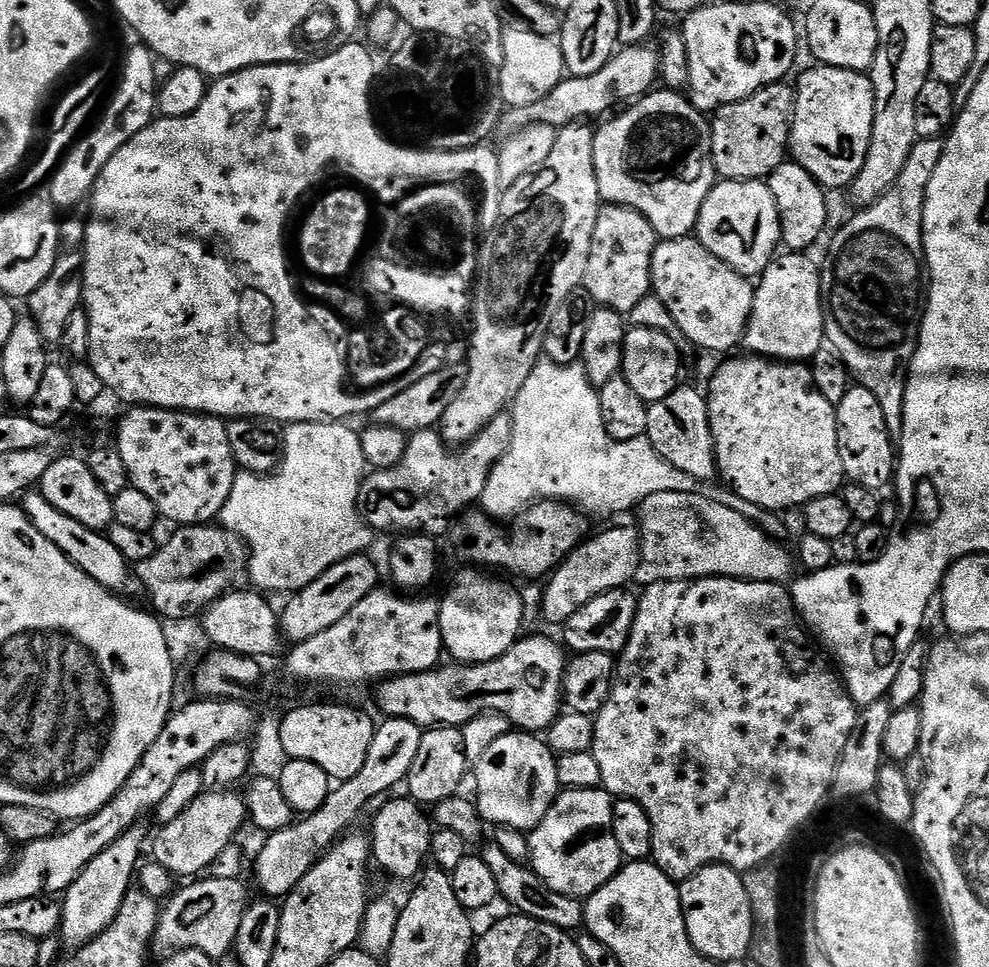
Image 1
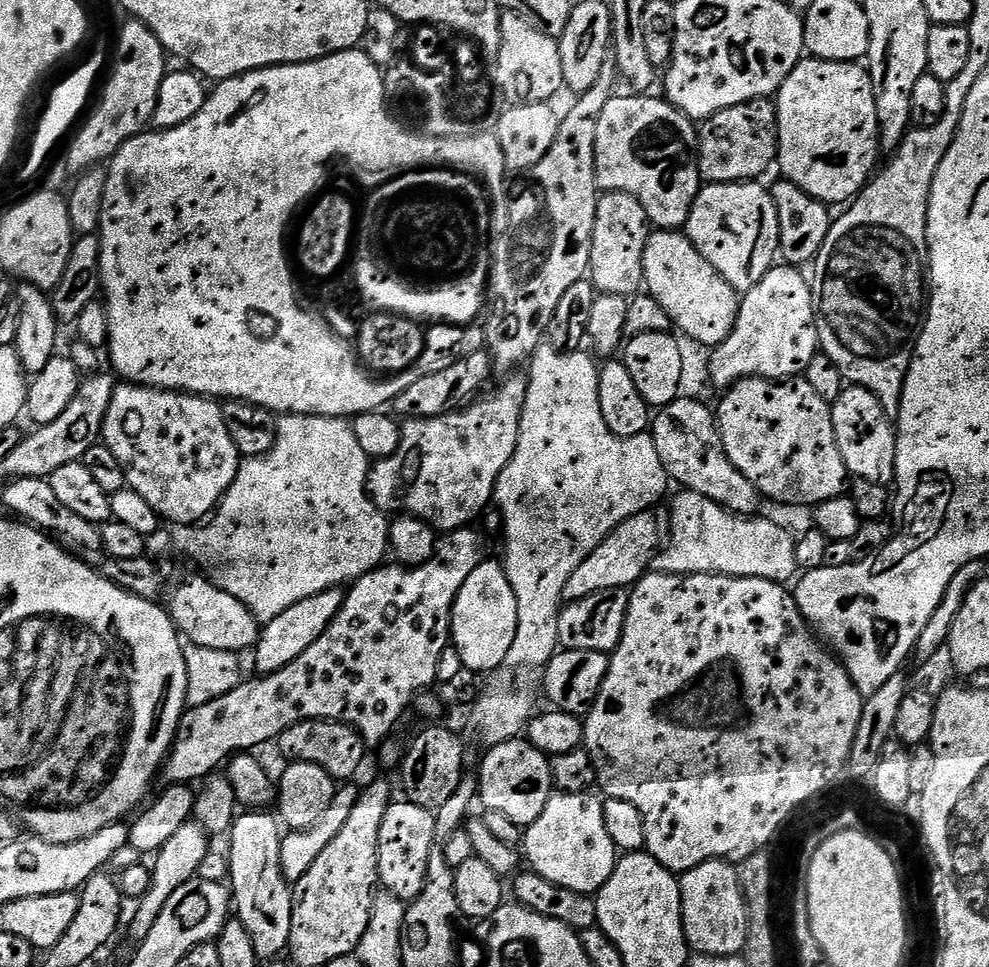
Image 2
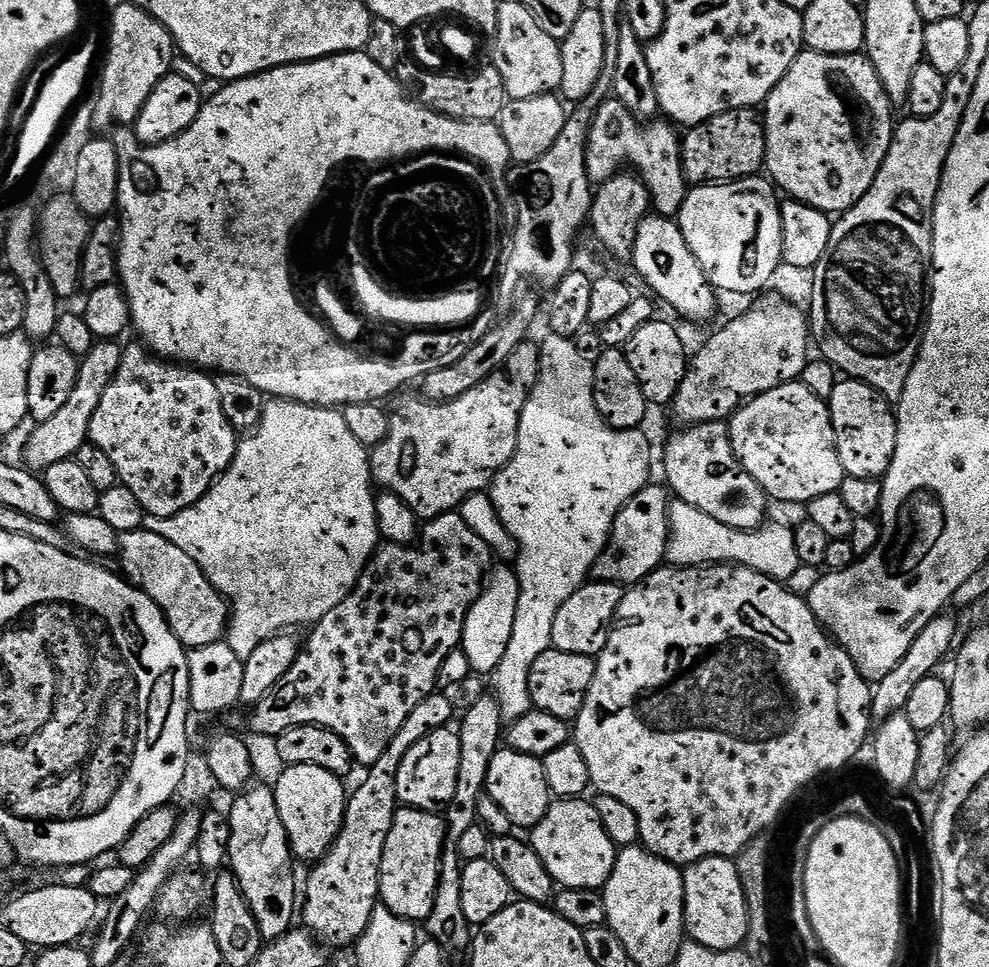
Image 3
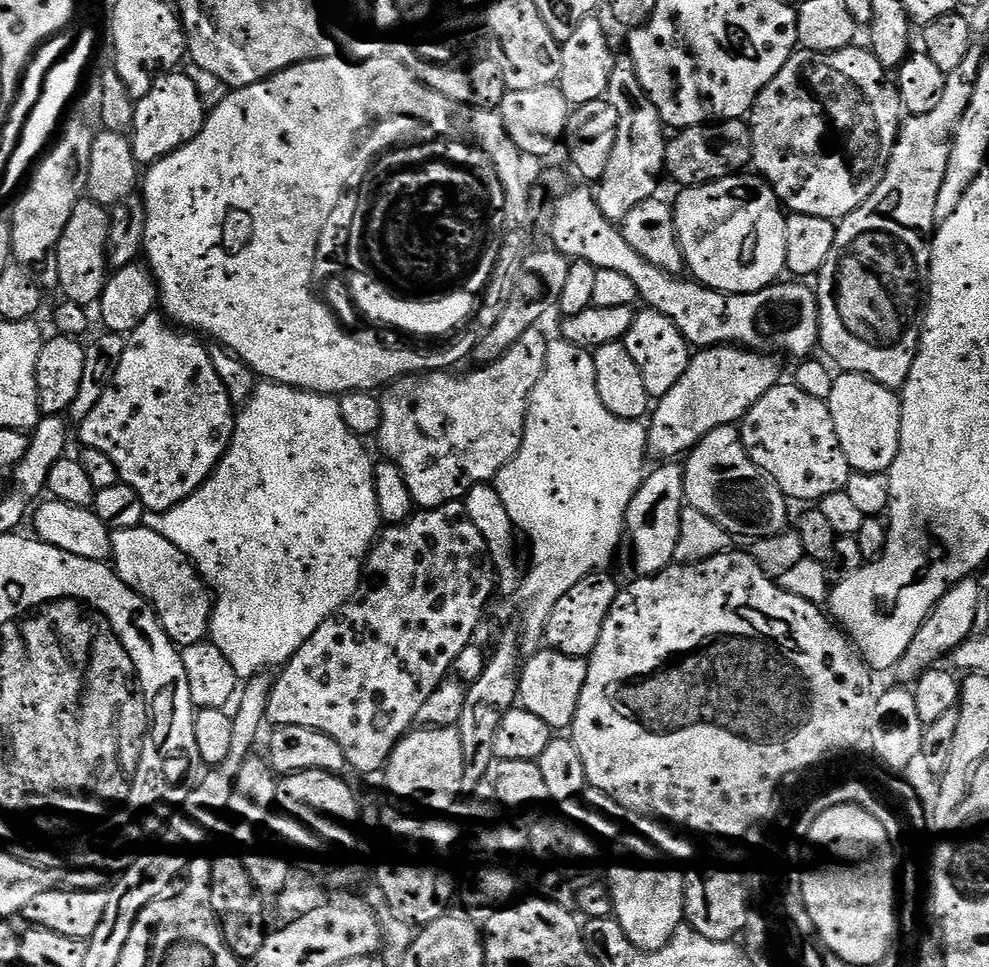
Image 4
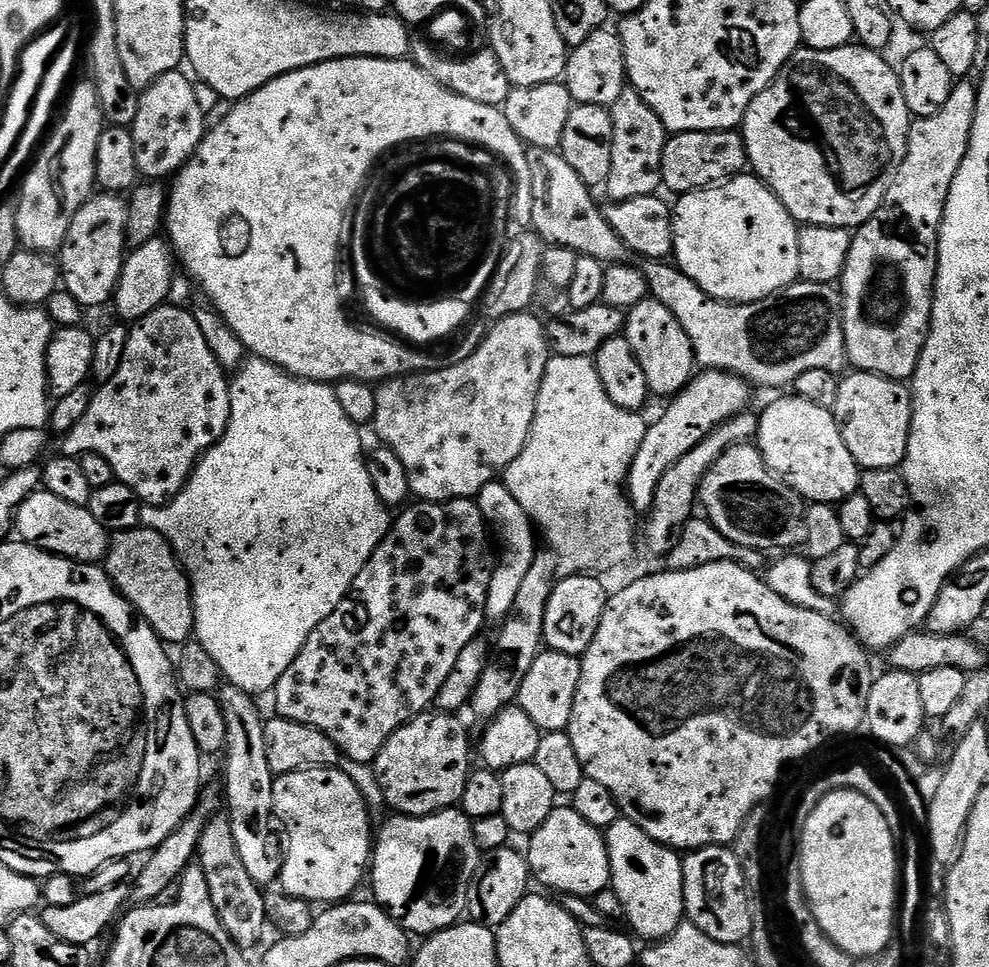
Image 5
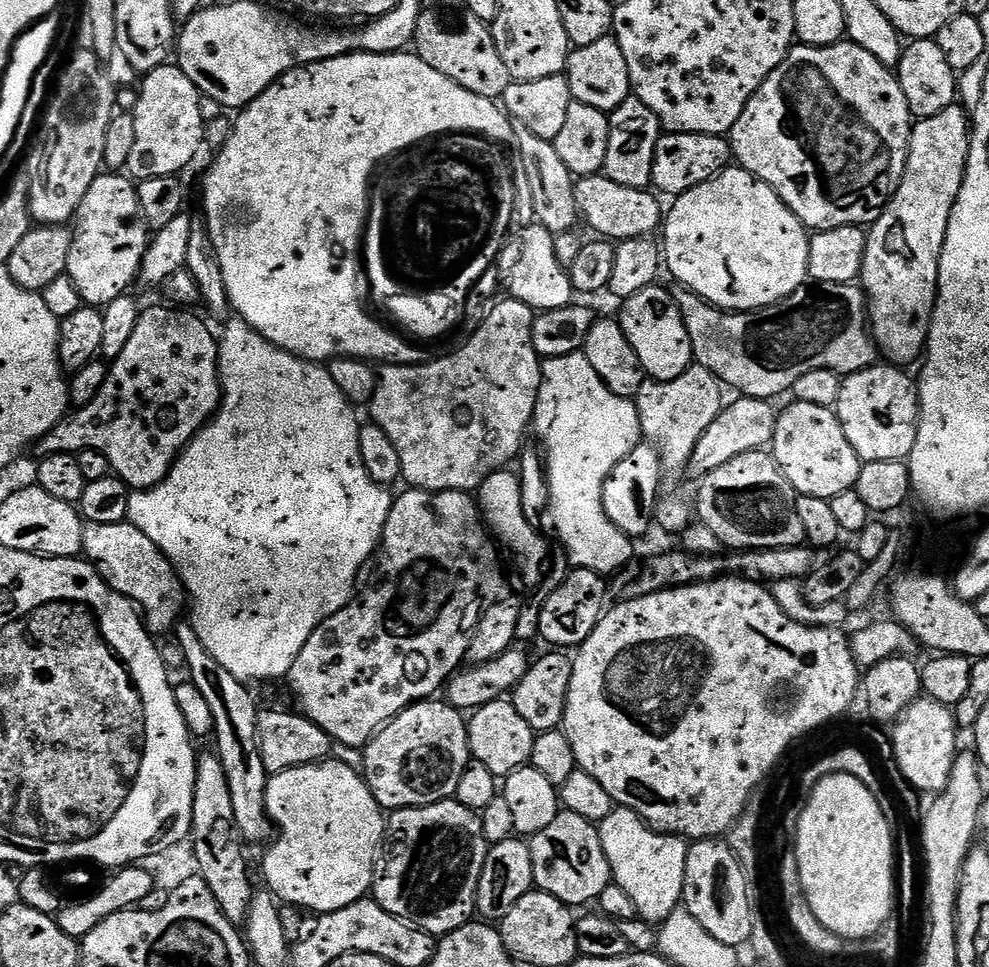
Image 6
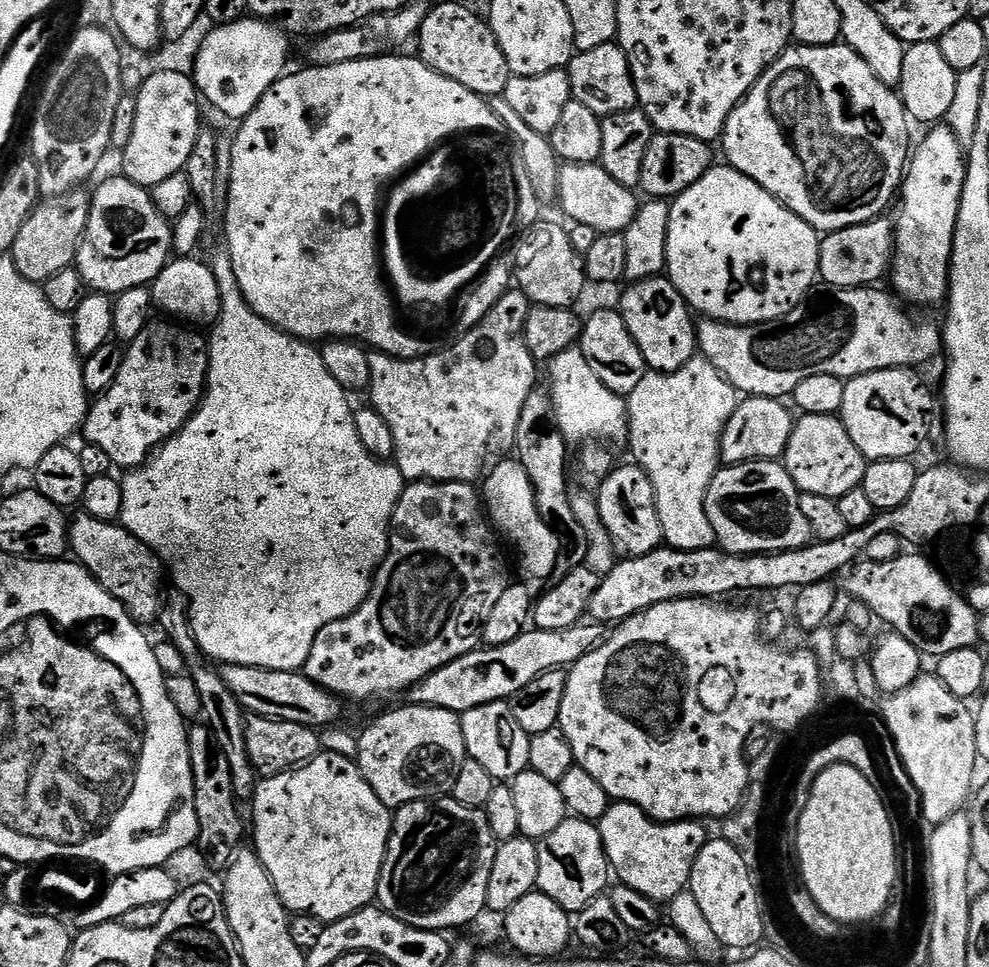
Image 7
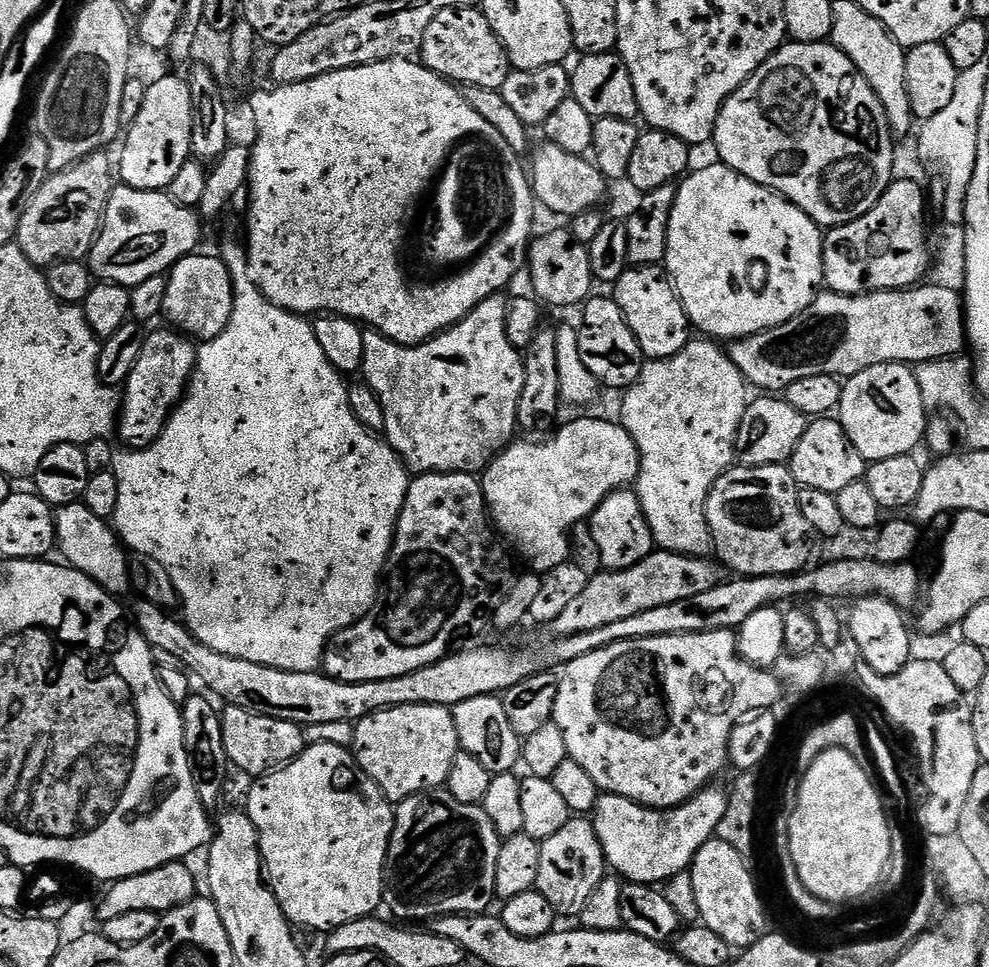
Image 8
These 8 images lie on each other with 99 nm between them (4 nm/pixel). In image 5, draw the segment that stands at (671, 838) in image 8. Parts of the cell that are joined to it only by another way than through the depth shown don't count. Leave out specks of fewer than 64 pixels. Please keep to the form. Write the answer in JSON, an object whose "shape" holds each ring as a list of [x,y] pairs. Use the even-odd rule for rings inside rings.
{"shape":[[[626,819],[615,820],[606,830],[608,842],[608,857],[612,867],[611,887],[618,894],[624,907],[623,919],[628,920],[627,927],[641,941],[655,942],[665,940],[674,930],[678,930],[680,924],[685,923],[686,913],[684,911],[684,862],[681,853],[674,848],[667,848],[659,844],[654,838],[650,838],[634,822]]]}

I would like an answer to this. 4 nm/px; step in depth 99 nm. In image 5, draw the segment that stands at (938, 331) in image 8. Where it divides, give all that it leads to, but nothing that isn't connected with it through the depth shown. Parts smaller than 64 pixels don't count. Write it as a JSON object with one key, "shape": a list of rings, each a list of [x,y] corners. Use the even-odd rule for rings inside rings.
{"shape":[[[641,259],[638,264],[648,283],[651,299],[662,302],[682,322],[686,338],[690,338],[692,352],[701,369],[714,372],[732,372],[747,380],[749,385],[760,388],[784,388],[795,385],[798,374],[806,370],[830,370],[843,373],[848,364],[844,321],[840,319],[840,293],[831,284],[789,284],[783,292],[767,296],[749,304],[734,304],[707,296],[690,278],[672,262]]]}

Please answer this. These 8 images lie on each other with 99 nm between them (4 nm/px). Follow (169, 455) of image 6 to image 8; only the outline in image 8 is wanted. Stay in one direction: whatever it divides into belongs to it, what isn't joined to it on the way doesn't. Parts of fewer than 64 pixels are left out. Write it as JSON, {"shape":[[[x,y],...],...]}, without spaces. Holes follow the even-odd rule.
{"shape":[[[165,327],[147,333],[142,354],[138,356],[138,362],[134,362],[134,370],[122,388],[118,436],[120,432],[120,440],[124,443],[121,445],[132,450],[149,448],[163,434],[172,411],[184,399],[196,371],[197,345],[187,335]]]}

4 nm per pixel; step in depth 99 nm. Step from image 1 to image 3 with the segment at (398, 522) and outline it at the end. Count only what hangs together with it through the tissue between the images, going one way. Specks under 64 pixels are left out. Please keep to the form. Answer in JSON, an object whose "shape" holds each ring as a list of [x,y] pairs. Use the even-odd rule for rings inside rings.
{"shape":[[[532,343],[520,344],[499,372],[490,374],[490,378],[474,386],[474,390],[466,390],[466,394],[462,394],[462,398],[454,398],[454,402],[435,404],[420,394],[397,395],[394,400],[396,405],[390,408],[390,434],[386,434],[384,441],[370,452],[373,481],[383,491],[398,494],[424,522],[431,522],[447,512],[455,512],[466,498],[475,492],[484,492],[516,453],[522,410],[536,379],[540,377],[540,344]]]}

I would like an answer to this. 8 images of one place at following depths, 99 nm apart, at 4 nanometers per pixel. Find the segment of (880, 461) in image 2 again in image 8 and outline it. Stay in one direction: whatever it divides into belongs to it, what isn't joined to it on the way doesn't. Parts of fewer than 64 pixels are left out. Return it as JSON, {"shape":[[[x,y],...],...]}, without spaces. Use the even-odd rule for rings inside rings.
{"shape":[[[879,364],[870,366],[870,370],[862,370],[858,374],[847,377],[843,381],[844,389],[838,409],[838,419],[846,430],[854,450],[862,454],[865,462],[882,458],[898,458],[915,453],[916,447],[925,439],[926,413],[922,404],[922,395],[916,381],[916,373],[906,364]]]}

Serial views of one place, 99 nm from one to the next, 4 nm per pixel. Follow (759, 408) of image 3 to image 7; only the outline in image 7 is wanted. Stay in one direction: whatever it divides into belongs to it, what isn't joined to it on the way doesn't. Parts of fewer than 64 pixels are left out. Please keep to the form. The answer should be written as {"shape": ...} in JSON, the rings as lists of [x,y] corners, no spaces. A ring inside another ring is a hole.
{"shape":[[[822,414],[801,415],[793,423],[790,442],[784,451],[782,463],[801,492],[822,494],[834,501],[863,485],[864,472],[869,465],[858,446],[850,442],[850,434],[846,434],[846,426],[839,415]]]}

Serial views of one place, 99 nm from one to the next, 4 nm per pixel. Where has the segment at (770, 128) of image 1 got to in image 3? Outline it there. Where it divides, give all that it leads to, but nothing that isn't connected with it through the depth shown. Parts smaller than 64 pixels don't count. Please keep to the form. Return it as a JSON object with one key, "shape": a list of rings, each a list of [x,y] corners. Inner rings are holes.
{"shape":[[[739,108],[718,114],[701,124],[691,125],[683,133],[680,153],[684,177],[689,185],[727,184],[729,180],[746,180],[764,168],[766,134],[759,111]]]}

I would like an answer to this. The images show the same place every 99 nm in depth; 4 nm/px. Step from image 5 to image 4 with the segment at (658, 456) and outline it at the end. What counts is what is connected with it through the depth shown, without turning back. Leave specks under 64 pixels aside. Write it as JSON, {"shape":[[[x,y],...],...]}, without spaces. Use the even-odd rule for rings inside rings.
{"shape":[[[721,346],[697,351],[670,394],[659,397],[650,412],[648,450],[653,457],[680,458],[710,430],[727,424],[739,425],[744,415],[770,389],[781,383],[780,368],[771,355],[739,346]]]}

